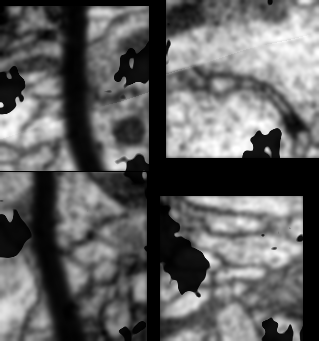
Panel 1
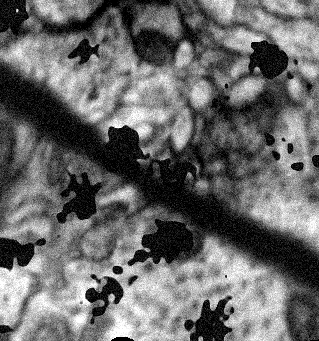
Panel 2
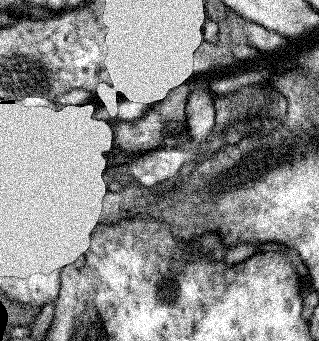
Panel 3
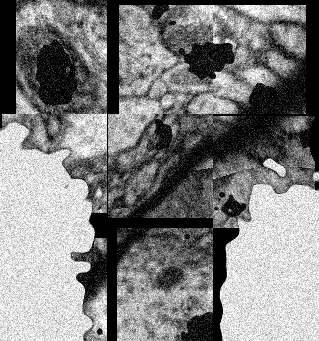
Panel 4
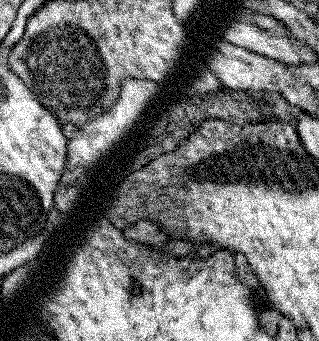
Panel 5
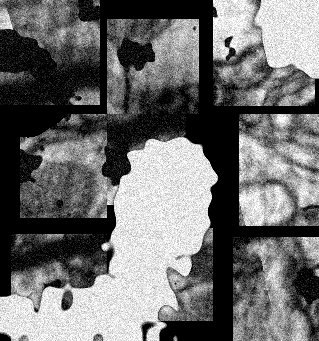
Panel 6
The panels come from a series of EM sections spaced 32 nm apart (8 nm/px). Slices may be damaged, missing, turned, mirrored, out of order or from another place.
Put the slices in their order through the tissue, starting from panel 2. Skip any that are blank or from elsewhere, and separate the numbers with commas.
2, 1, 3, 4, 6, 5

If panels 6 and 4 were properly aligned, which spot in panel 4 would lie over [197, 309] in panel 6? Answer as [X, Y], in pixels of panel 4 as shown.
[176, 81]

